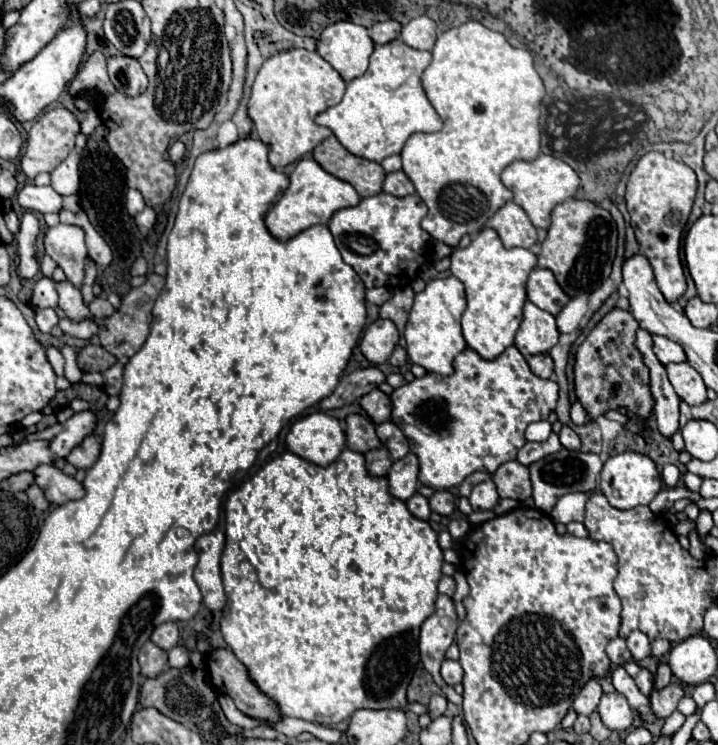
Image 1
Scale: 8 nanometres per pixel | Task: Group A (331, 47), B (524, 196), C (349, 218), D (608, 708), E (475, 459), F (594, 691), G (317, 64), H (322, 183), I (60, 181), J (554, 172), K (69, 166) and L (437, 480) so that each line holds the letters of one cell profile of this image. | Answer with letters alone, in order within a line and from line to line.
A
B J
C
D
E L
F
G
H
I K

